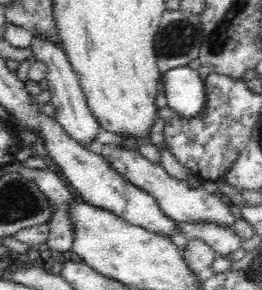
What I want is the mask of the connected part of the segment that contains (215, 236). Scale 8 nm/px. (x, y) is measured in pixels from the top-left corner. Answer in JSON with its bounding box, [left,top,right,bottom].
[177,222,243,256]

